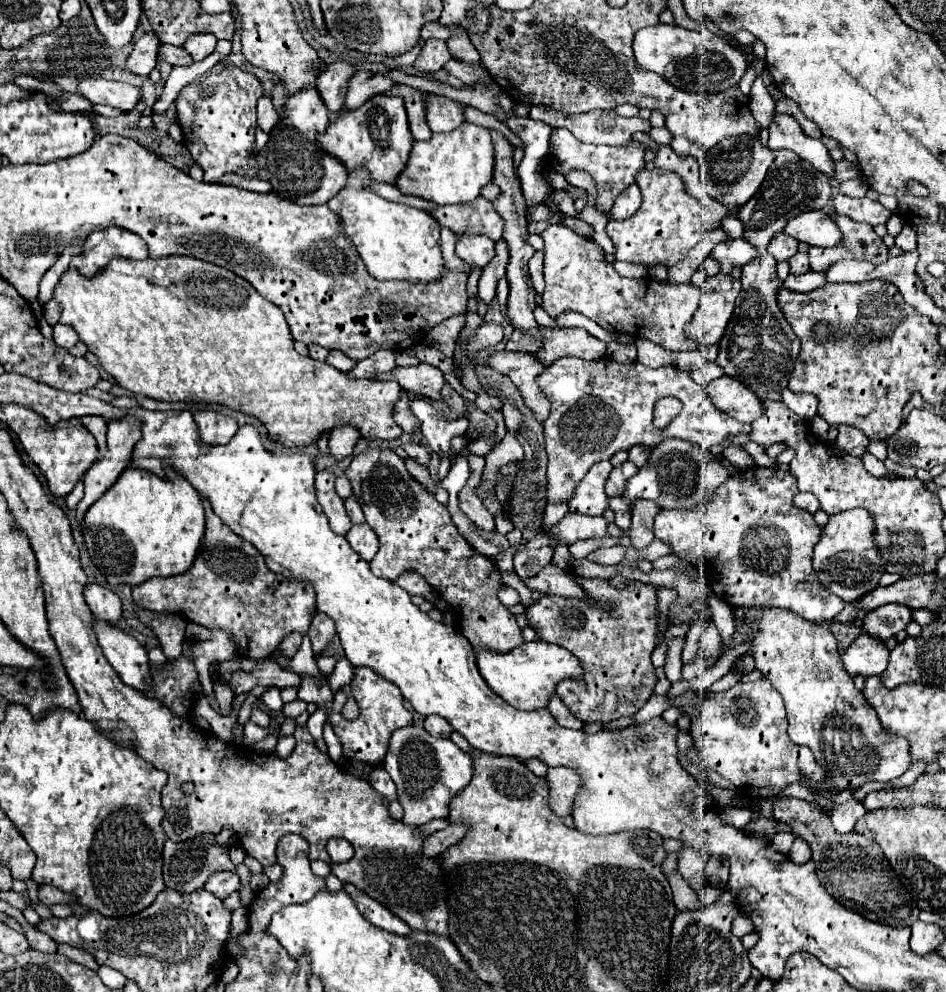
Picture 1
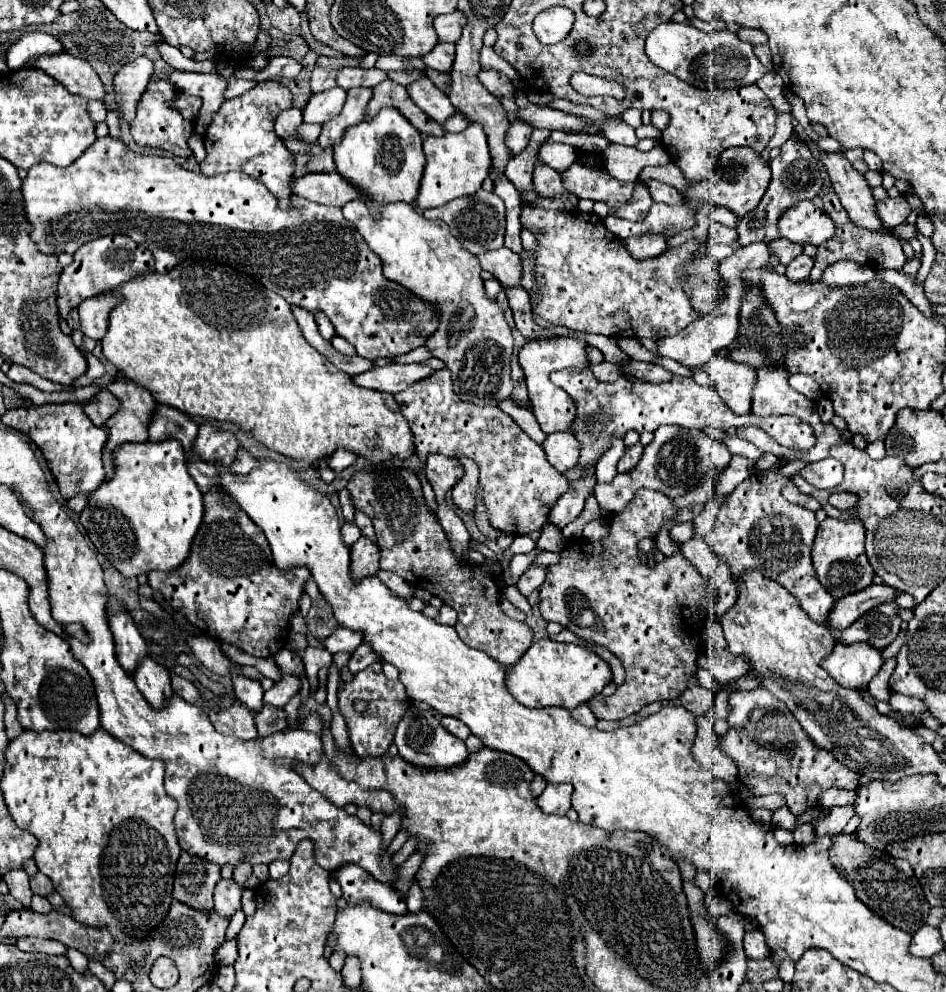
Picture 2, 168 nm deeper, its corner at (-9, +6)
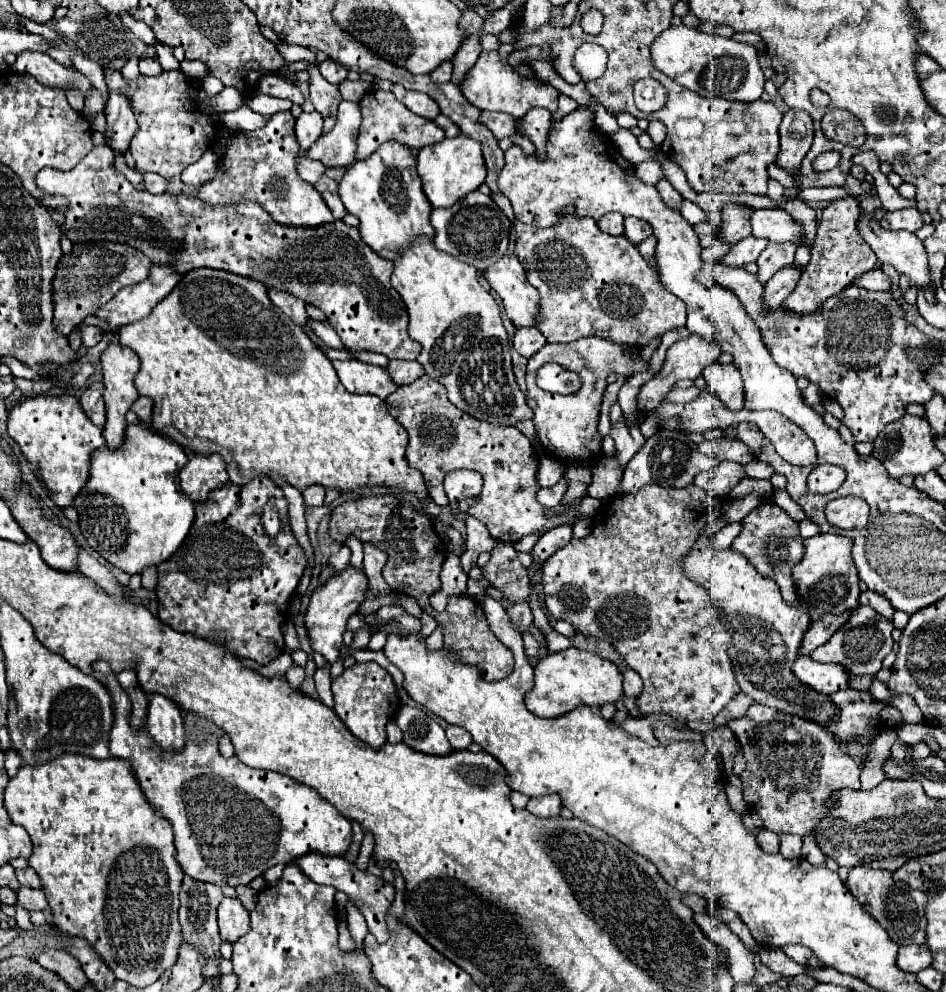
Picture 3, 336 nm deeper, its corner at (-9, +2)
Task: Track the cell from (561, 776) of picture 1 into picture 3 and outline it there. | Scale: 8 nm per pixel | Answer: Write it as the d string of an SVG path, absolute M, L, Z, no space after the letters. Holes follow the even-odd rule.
M558 793L542 795L542 797L532 797L526 805L526 809L536 815L536 817L558 817L562 809L562 799Z

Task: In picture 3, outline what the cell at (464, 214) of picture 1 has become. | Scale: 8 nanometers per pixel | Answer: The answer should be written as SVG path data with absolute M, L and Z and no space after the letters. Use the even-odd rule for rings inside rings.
M480 191L468 193L448 209L434 209L430 215L430 223L436 231L436 249L446 251L460 261L466 261L476 269L488 269L492 263L496 263L496 259L500 259L500 255L504 255L508 247L510 221L494 203L494 199L490 195L482 195Z

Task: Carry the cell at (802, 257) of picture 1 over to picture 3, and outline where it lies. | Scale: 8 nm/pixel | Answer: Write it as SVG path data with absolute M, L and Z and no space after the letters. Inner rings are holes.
M784 267L780 269L764 287L764 299L766 299L766 307L780 307L784 303L784 299L794 291L798 279L800 279L802 269L800 267Z

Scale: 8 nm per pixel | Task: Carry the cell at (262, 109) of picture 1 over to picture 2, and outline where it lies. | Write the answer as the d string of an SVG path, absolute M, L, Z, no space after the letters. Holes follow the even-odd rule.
M286 109L278 115L276 119L276 133L278 137L284 141L284 145L298 155L306 155L310 153L312 145L306 145L300 137L298 137L298 127L302 125L302 111L300 109Z

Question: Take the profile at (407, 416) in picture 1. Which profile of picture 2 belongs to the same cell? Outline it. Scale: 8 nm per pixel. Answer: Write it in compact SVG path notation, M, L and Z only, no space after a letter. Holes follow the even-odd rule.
M438 369L428 379L420 383L412 383L408 389L394 395L396 403L400 405L400 413L408 419L410 431L414 435L414 449L422 463L426 463L426 457L432 453L440 453L446 457L468 457L479 468L479 485L484 499L484 507L488 511L488 521L492 527L496 527L502 533L508 535L528 535L532 531L540 531L546 523L546 517L552 509L552 503L570 487L570 481L558 473L548 461L538 443L534 443L514 421L510 415L506 415L498 407L478 407L472 403L460 401L452 391L452 379L450 371Z

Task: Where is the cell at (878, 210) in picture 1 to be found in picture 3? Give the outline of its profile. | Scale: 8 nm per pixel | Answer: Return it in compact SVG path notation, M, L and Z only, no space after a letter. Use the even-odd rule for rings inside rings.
M910 207L910 209L898 209L898 211L886 211L886 215L880 219L880 225L886 229L894 229L894 231L910 231L916 233L924 223L920 217L920 211Z

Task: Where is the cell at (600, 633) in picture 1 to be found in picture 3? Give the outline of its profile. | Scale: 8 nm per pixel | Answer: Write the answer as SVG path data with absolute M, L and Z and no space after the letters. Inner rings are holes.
M648 485L634 495L608 499L604 511L596 515L598 521L588 537L572 539L544 561L542 587L546 609L554 619L570 623L574 631L612 643L624 661L640 673L643 689L636 699L640 715L668 713L680 721L714 719L726 703L740 693L728 657L732 633L726 631L720 619L720 607L716 607L716 601L700 583L692 583L682 571L682 559L692 549L706 523L720 517L722 505L724 501L716 501L714 505L696 485L688 485L688 489Z

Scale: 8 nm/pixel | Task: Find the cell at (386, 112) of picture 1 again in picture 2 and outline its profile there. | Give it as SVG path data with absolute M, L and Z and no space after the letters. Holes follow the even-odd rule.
M386 107L372 121L350 127L334 147L334 163L342 179L360 191L360 199L366 199L372 215L380 217L382 207L388 203L408 203L416 207L416 191L420 189L420 175L424 173L422 135L396 109Z

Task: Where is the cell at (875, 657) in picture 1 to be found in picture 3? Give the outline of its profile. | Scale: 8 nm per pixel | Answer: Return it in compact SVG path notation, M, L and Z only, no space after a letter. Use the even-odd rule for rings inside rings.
M806 655L796 659L792 671L802 679L802 683L808 683L812 689L828 695L848 689L850 681L850 673L838 663L818 663Z

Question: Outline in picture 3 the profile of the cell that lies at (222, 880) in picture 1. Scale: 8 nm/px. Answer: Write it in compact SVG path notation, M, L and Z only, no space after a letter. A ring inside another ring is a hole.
M224 897L220 907L218 907L218 925L220 925L220 935L224 941L232 941L244 933L248 933L250 927L250 917L240 899L236 897Z

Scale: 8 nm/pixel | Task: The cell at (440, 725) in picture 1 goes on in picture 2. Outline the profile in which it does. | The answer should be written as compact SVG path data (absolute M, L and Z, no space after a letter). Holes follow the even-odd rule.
M442 717L442 721L440 721L454 737L458 737L458 739L466 739L468 735L470 735L470 729L460 721L460 719L454 719L454 717Z

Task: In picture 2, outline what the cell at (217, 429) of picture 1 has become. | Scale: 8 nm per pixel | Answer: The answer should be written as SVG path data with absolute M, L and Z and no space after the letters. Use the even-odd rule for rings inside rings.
M210 423L200 425L200 433L196 437L196 455L208 463L224 463L230 465L236 457L238 441L230 431L218 431Z

